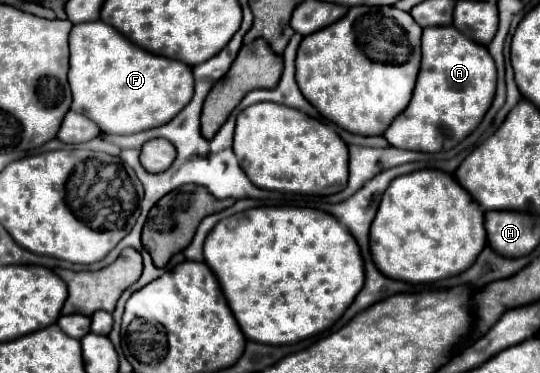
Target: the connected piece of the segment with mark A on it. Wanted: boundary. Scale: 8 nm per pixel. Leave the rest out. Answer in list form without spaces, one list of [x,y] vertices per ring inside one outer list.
[[[454,26],[424,28],[422,34],[422,66],[414,86],[412,100],[392,124],[384,138],[390,146],[402,150],[440,152],[454,148],[484,118],[496,90],[496,66],[486,46],[464,38]]]

